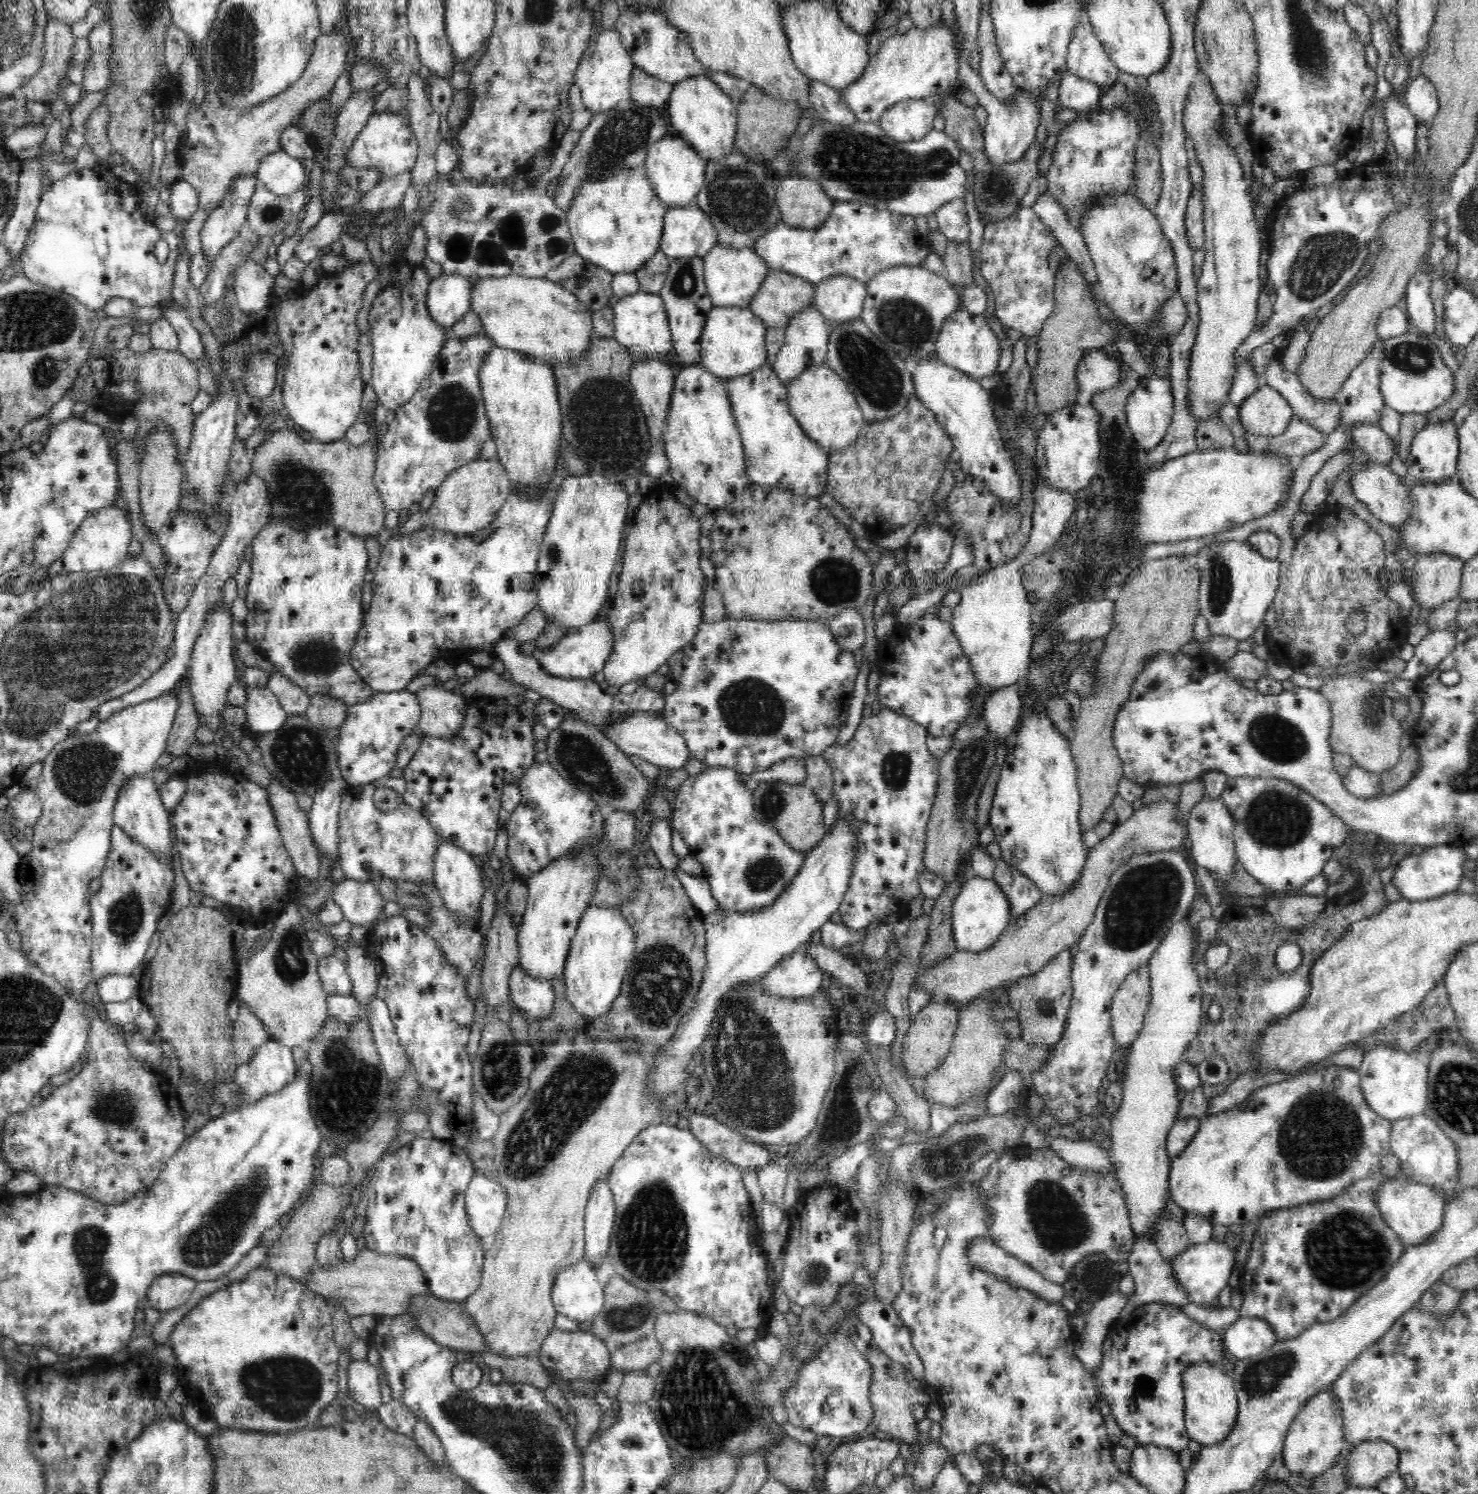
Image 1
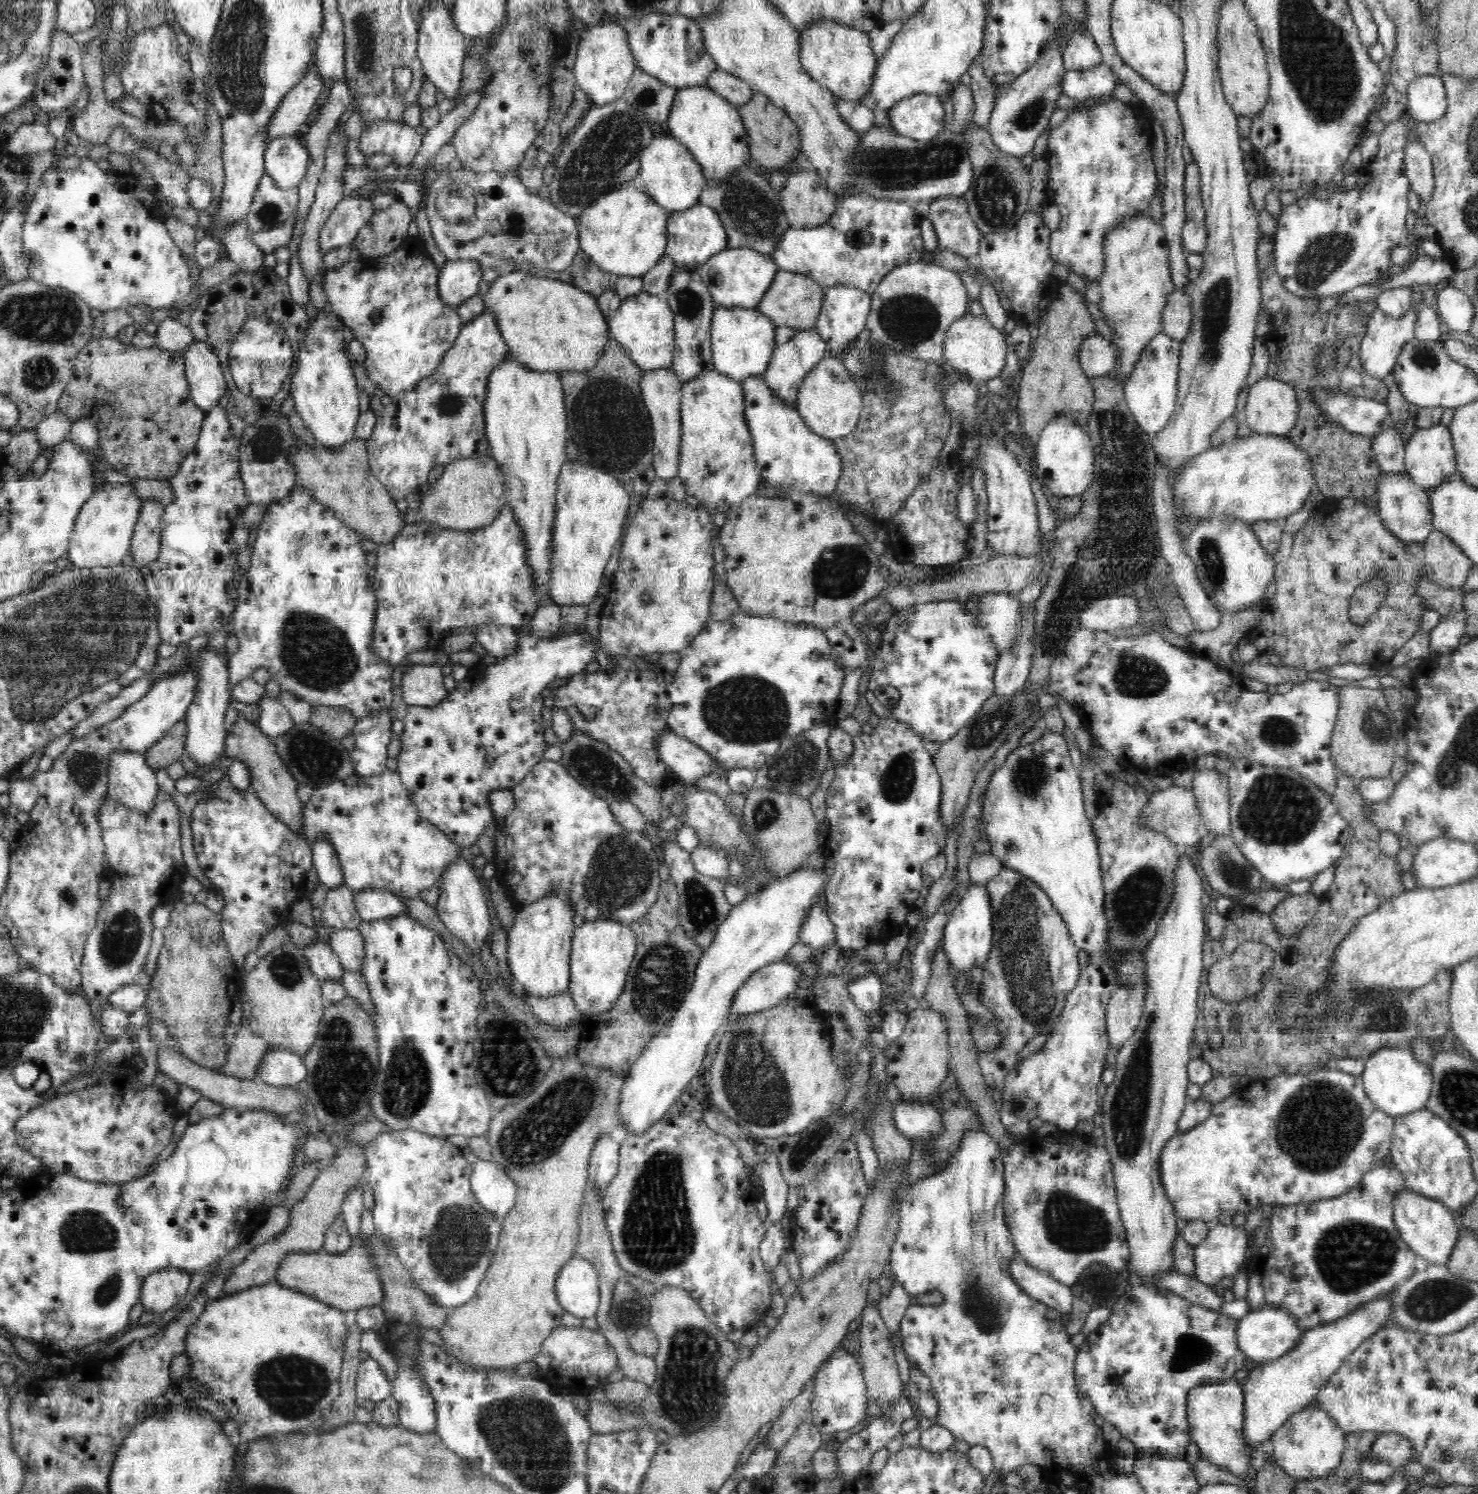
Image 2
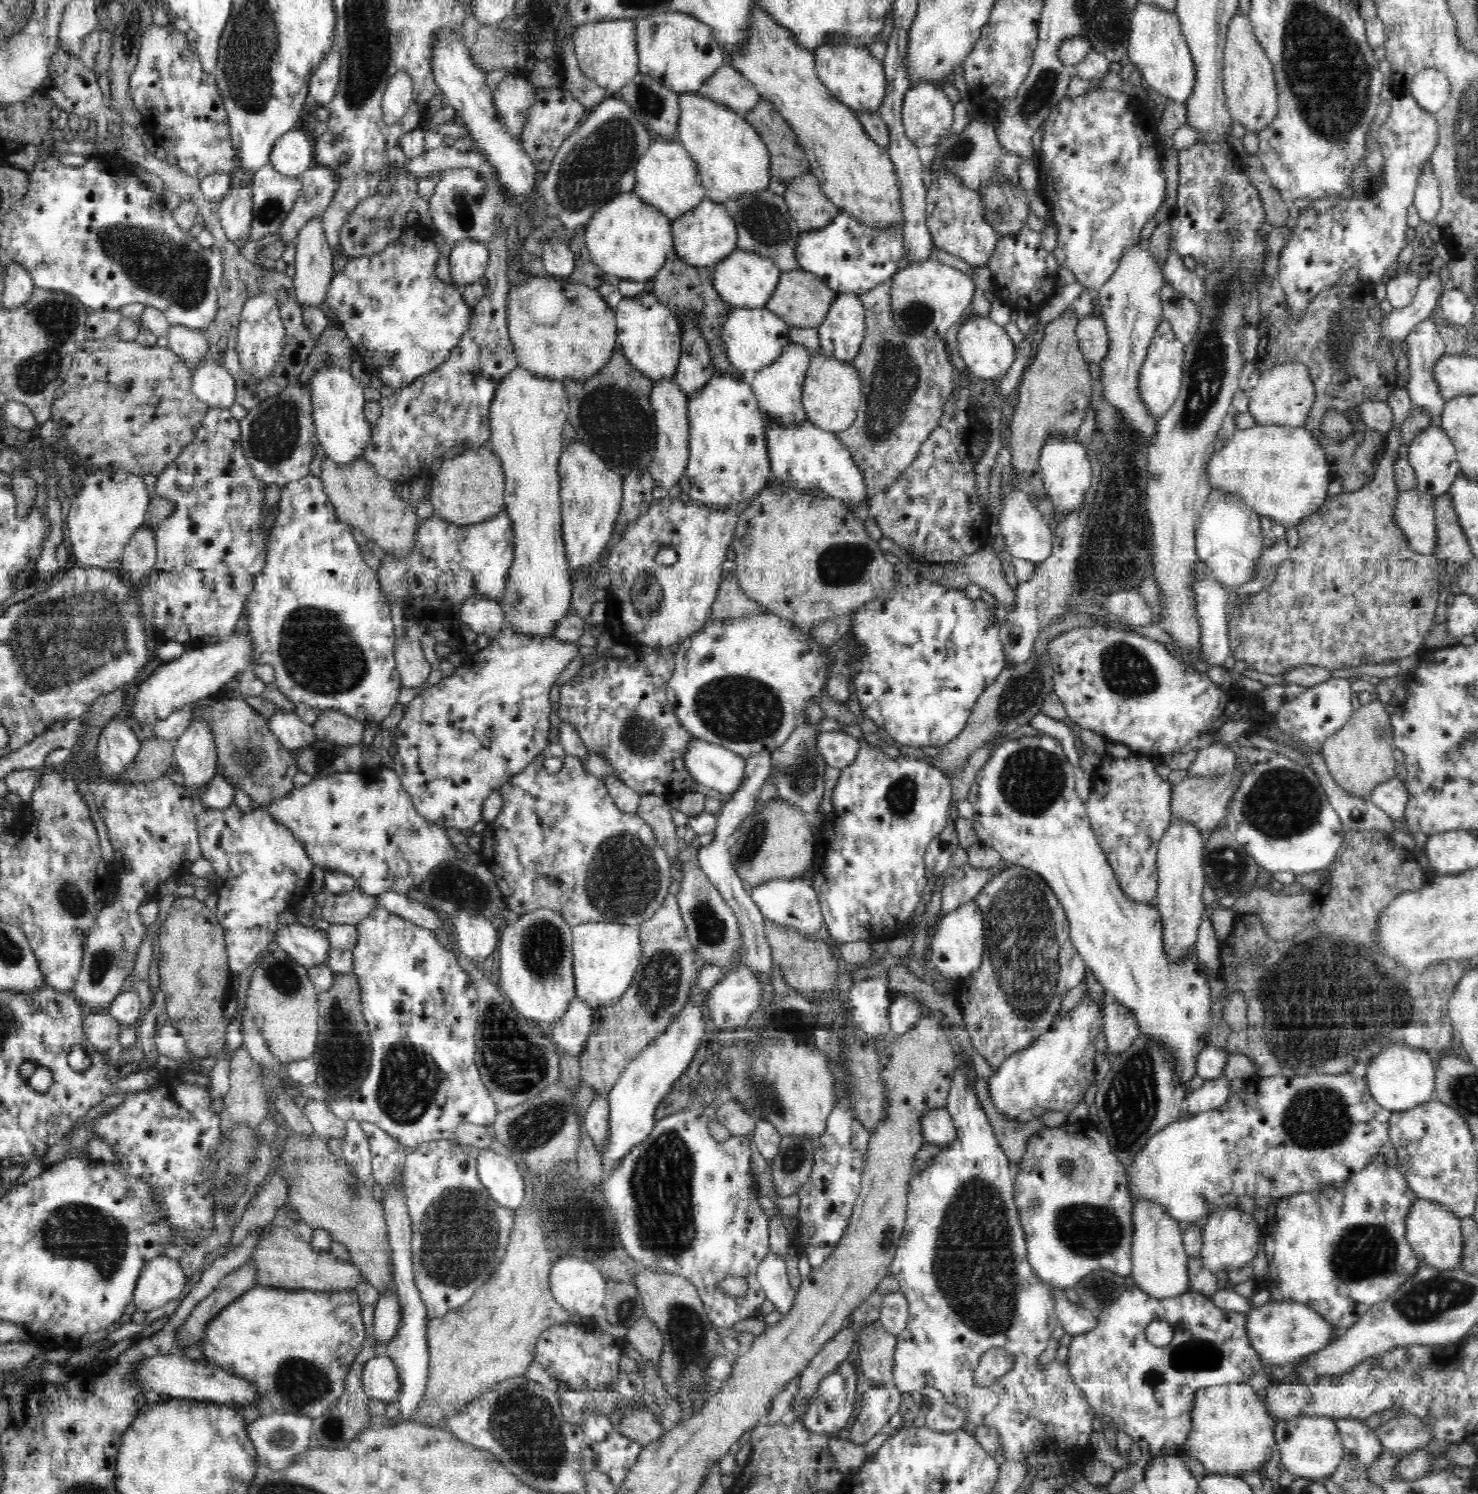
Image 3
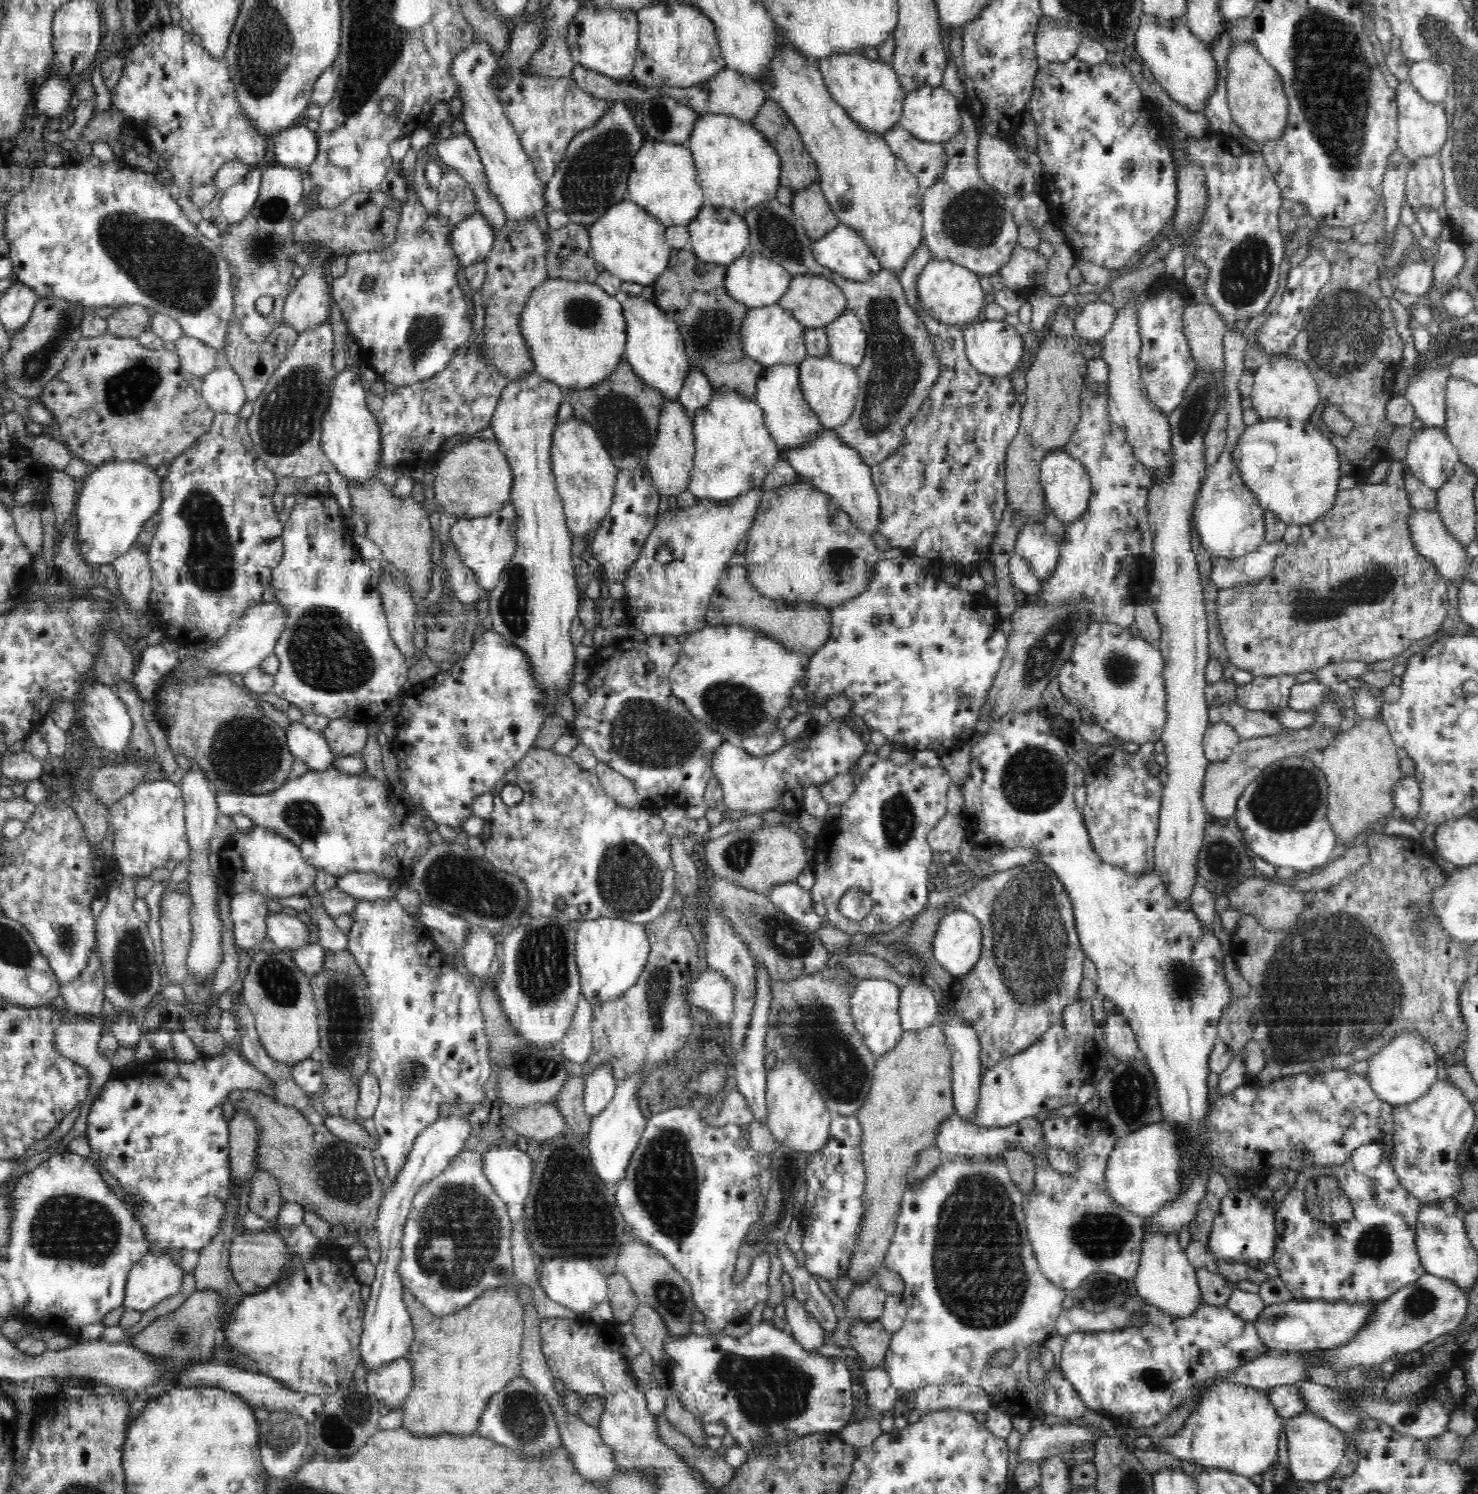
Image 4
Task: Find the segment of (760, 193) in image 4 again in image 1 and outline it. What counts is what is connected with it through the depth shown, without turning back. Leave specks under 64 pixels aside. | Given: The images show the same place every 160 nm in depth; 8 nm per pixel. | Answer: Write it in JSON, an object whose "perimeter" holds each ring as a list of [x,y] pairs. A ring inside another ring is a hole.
{"perimeter":[[[709,74],[690,77],[674,83],[672,94],[666,102],[665,114],[671,124],[706,162],[719,159],[736,151],[737,105],[712,80]]]}

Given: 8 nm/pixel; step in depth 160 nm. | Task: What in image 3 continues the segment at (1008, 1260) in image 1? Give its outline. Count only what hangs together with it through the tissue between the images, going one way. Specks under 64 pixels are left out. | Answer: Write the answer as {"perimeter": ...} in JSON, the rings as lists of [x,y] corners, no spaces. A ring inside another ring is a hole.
{"perimeter":[[[1054,1289],[1053,1305],[1059,1325],[1072,1336],[1090,1332],[1098,1324],[1098,1317],[1090,1310],[1083,1309],[1080,1304],[1076,1306],[1072,1303],[1065,1295],[1065,1290]]]}

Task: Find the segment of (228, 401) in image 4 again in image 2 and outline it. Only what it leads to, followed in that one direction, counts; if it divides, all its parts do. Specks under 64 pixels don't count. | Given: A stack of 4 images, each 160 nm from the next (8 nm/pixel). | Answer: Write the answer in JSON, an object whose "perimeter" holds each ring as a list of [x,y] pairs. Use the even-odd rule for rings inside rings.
{"perimeter":[[[194,341],[187,347],[183,356],[191,397],[196,406],[207,412],[228,393],[223,368],[204,343]]]}

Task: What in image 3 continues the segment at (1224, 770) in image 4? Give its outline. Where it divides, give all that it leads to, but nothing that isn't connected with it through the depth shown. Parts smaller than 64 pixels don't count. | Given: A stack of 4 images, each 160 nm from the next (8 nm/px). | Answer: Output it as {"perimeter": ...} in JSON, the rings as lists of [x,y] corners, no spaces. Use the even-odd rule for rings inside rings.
{"perimeter":[[[1238,766],[1231,772],[1214,779],[1188,776],[1172,788],[1172,818],[1187,820],[1200,833],[1208,830],[1214,831],[1221,827],[1228,812],[1228,806],[1231,804],[1232,796],[1236,794],[1236,789],[1240,786],[1242,776],[1244,776],[1244,771],[1242,769],[1238,771]]]}

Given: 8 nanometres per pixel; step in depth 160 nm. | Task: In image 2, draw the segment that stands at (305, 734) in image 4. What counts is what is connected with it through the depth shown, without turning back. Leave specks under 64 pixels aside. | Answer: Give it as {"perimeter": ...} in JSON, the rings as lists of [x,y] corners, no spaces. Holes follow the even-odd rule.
{"perimeter":[[[268,694],[264,695],[258,702],[259,706],[259,729],[270,737],[284,734],[294,726],[294,721],[284,705]]]}

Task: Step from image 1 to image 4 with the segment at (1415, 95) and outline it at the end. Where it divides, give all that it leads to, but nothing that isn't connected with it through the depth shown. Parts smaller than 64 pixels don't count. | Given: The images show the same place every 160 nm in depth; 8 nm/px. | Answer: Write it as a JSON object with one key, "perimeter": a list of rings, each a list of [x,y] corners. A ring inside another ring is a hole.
{"perimeter":[[[1431,60],[1414,62],[1408,80],[1421,97],[1428,102],[1443,102],[1449,92],[1449,79],[1442,65]]]}

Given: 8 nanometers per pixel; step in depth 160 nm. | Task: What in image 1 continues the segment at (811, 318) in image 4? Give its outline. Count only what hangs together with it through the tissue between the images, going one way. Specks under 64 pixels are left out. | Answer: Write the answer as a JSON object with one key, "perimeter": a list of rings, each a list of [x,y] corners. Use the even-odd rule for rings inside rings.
{"perimeter":[[[768,271],[749,308],[768,328],[790,324],[802,309],[815,304],[813,283],[784,271]]]}

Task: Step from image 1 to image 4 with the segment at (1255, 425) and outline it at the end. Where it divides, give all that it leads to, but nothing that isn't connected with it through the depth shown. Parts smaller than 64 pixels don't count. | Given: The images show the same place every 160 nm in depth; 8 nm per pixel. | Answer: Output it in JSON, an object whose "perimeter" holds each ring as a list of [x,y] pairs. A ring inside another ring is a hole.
{"perimeter":[[[1276,356],[1253,372],[1250,397],[1260,420],[1290,418],[1299,422],[1308,421],[1320,400],[1319,387],[1307,364],[1285,356]]]}

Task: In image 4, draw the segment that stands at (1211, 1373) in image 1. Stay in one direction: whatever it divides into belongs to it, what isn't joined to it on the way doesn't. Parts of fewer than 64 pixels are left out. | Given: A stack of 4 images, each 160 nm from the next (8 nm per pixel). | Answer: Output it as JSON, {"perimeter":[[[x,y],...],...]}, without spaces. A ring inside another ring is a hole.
{"perimeter":[[[1223,1382],[1210,1386],[1202,1394],[1180,1430],[1160,1442],[1153,1440],[1152,1446],[1182,1461],[1251,1477],[1262,1474],[1277,1462],[1282,1420],[1266,1392],[1252,1386]]]}

